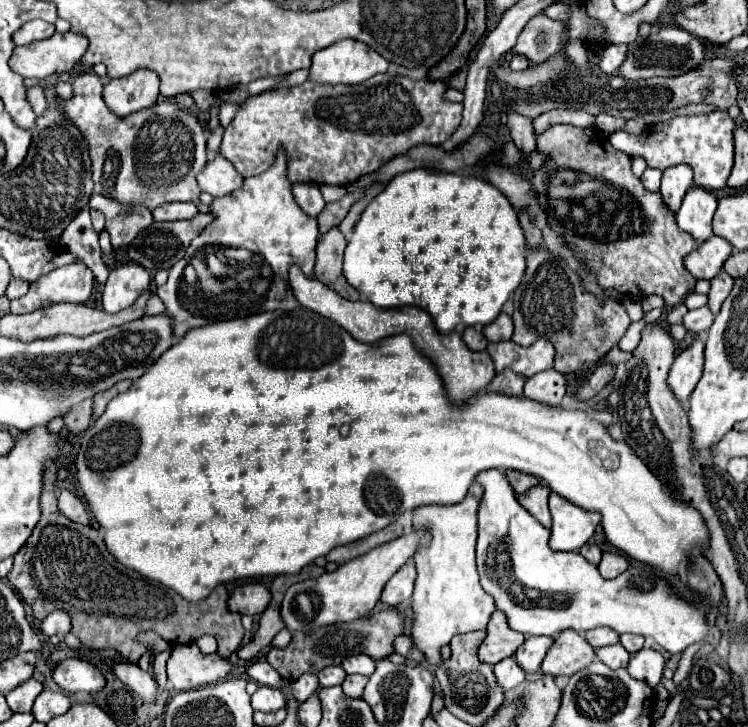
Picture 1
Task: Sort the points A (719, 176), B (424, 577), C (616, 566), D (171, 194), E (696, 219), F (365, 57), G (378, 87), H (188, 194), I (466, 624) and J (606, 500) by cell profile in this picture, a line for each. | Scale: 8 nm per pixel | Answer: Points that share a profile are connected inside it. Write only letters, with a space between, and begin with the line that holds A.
A
B I
C
D H
E
F
G
J

